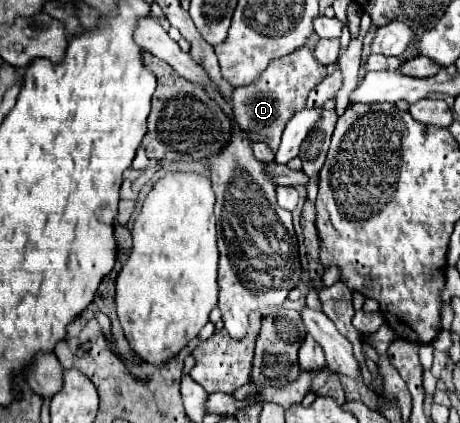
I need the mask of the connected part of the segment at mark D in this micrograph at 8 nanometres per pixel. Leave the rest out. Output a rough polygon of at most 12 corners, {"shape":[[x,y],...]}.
{"shape":[[319,37],[231,93],[237,123],[273,153],[325,77]]}

